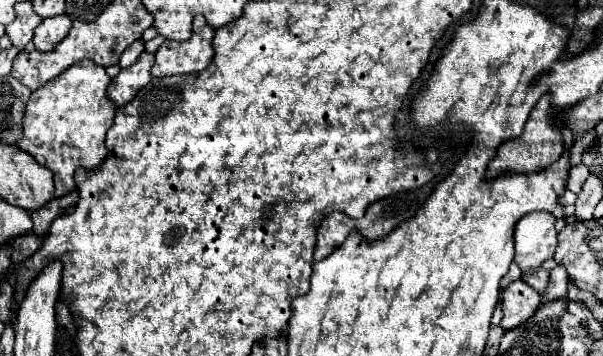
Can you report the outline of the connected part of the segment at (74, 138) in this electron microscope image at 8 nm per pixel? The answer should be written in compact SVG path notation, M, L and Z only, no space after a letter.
M78 61L60 73L54 81L48 81L40 89L32 91L30 101L22 119L22 137L16 145L28 151L40 165L54 173L54 197L66 195L76 189L74 173L78 167L96 169L106 157L108 149L104 145L106 131L112 127L114 105L106 99L106 89L110 77L104 67L94 61Z

